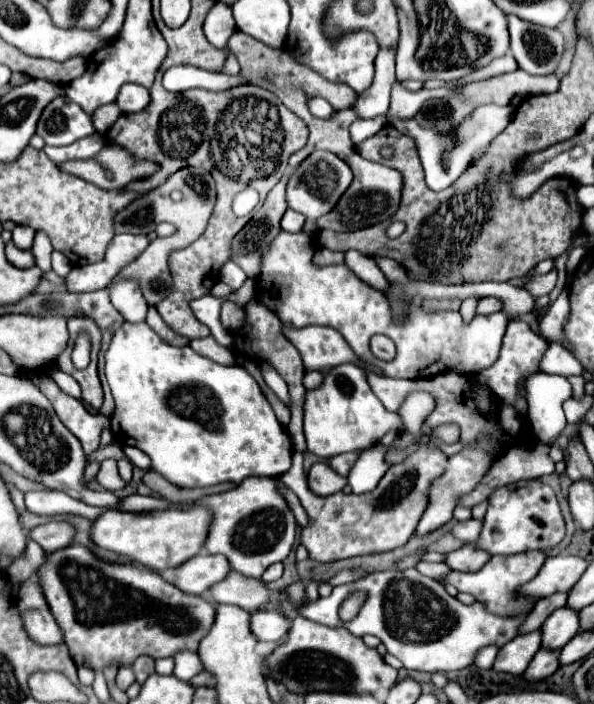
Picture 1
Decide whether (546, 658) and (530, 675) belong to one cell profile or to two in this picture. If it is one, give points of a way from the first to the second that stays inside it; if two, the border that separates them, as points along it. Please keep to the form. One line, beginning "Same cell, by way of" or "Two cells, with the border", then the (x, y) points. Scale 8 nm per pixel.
Same cell, by way of (538, 667)

